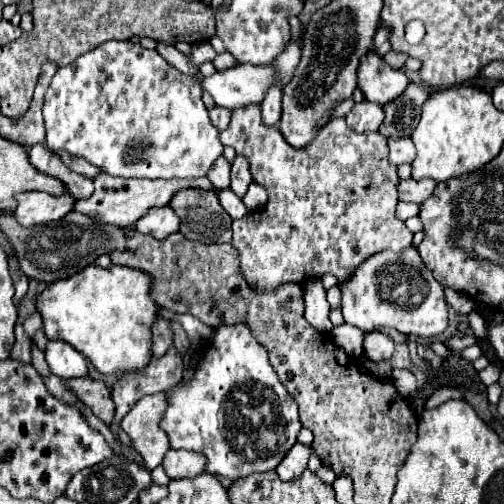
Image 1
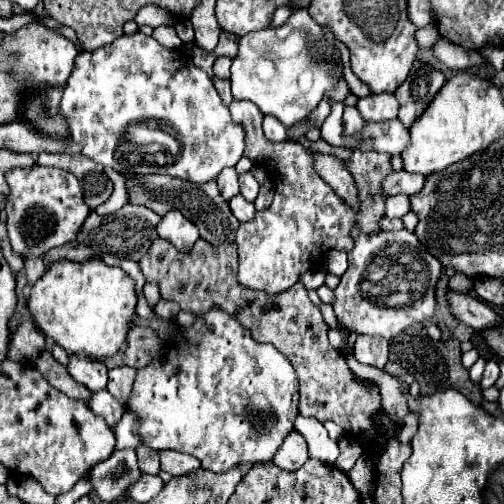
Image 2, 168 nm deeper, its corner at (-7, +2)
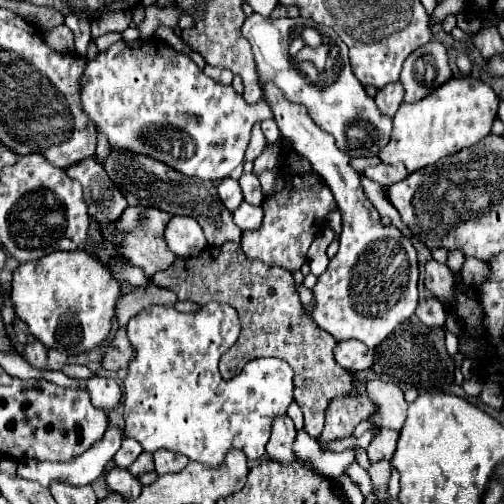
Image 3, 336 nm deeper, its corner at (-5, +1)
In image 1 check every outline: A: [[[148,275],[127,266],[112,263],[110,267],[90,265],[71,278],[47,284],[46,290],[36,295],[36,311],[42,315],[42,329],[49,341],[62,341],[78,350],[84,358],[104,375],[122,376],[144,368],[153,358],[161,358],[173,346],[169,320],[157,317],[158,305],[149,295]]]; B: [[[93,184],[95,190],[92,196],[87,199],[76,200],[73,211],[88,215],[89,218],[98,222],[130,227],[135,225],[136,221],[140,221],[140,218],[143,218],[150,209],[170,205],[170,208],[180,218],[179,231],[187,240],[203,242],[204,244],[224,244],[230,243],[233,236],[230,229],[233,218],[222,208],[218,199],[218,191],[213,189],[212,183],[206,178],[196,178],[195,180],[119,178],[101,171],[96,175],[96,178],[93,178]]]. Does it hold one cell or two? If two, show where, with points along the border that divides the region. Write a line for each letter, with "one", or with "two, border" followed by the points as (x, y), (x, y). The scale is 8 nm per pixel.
A: two, border (157, 317), (150, 330), (149, 351), (152, 358)
B: two, border (212, 189), (204, 189), (198, 186), (183, 187), (171, 196), (169, 204)

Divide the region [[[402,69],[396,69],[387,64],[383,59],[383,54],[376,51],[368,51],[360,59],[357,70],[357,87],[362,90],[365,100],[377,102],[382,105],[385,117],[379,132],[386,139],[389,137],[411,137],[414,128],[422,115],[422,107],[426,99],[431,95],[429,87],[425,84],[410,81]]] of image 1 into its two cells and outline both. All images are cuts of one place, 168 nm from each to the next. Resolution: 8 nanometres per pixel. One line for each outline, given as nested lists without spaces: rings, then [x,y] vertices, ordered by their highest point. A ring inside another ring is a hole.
[[[371,50],[360,59],[357,87],[362,90],[365,100],[380,103],[384,107],[406,90],[409,83],[406,76],[402,69],[387,64],[383,54]]]
[[[410,81],[399,98],[394,98],[384,105],[384,122],[379,132],[386,139],[389,137],[411,137],[422,115],[422,107],[431,95],[425,84]]]

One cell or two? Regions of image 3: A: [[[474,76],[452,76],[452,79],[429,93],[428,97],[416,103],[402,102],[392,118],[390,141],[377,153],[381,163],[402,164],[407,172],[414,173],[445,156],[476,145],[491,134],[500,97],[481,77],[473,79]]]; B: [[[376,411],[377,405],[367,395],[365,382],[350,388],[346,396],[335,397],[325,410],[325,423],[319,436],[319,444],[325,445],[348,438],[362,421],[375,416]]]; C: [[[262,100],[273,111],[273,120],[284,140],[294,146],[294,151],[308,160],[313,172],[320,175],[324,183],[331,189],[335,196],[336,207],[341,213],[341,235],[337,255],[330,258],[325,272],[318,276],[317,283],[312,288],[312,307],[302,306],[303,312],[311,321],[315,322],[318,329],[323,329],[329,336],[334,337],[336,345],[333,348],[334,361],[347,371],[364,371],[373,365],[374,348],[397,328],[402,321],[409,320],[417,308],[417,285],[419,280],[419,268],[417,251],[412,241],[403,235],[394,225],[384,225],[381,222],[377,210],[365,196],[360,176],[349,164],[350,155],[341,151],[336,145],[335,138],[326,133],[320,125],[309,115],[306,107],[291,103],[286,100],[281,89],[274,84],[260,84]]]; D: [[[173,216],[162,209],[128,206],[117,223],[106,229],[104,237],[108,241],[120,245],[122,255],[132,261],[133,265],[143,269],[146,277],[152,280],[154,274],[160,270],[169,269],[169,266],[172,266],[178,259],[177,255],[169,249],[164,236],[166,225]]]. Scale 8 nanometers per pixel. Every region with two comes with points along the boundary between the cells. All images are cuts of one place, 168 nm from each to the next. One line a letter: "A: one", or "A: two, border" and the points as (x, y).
A: one
B: one
C: two, border (336, 342), (347, 338), (356, 338), (373, 349)
D: one

